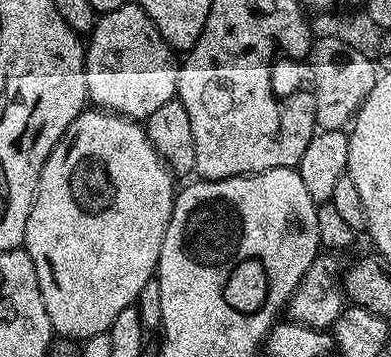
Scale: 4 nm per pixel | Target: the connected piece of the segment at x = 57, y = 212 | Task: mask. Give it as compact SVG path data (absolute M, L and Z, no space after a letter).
M98 108L84 109L82 114L77 116L77 120L73 120L73 124L69 124L69 128L65 132L65 136L61 136L61 140L53 148L53 152L49 152L49 156L45 160L45 164L41 168L41 176L39 177L39 183L37 184L37 192L35 193L35 199L33 200L33 208L29 212L29 220L25 224L25 236L23 237L22 249L26 250L27 255L33 260L33 268L37 268L37 280L39 281L39 287L41 288L41 300L45 300L45 312L49 312L49 320L51 321L52 331L56 335L59 334L63 338L76 338L76 340L82 340L89 336L97 336L98 334L105 334L111 325L113 320L117 320L118 314L121 312L121 308L126 306L136 305L139 293L146 288L147 285L152 285L153 279L156 277L159 269L159 257L161 256L161 244L165 240L165 228L169 224L169 216L173 212L173 204L175 203L175 195L177 193L177 185L175 186L176 179L173 177L173 171L170 166L164 162L163 157L157 152L157 148L149 140L146 129L136 119L125 118L121 114L113 114L110 110L101 110Z

